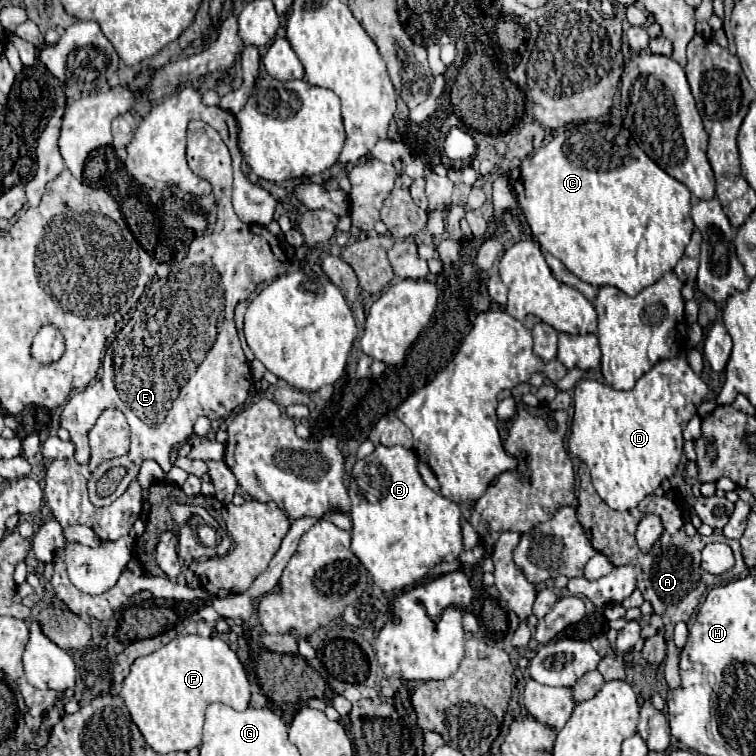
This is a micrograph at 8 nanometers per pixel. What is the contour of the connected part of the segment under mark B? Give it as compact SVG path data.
M376 445L376 449L368 457L360 459L354 465L352 479L356 487L348 489L348 495L352 499L350 551L360 559L360 563L366 567L366 571L382 591L402 591L406 587L412 587L416 581L424 579L434 565L458 559L463 551L460 507L454 501L428 489L422 475L418 473L418 457L414 451L408 451L404 447Z

